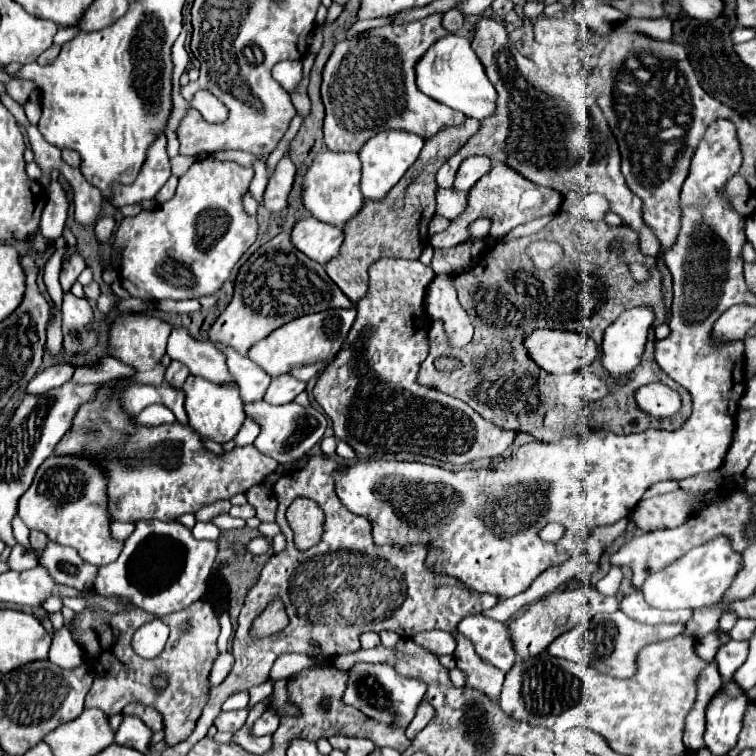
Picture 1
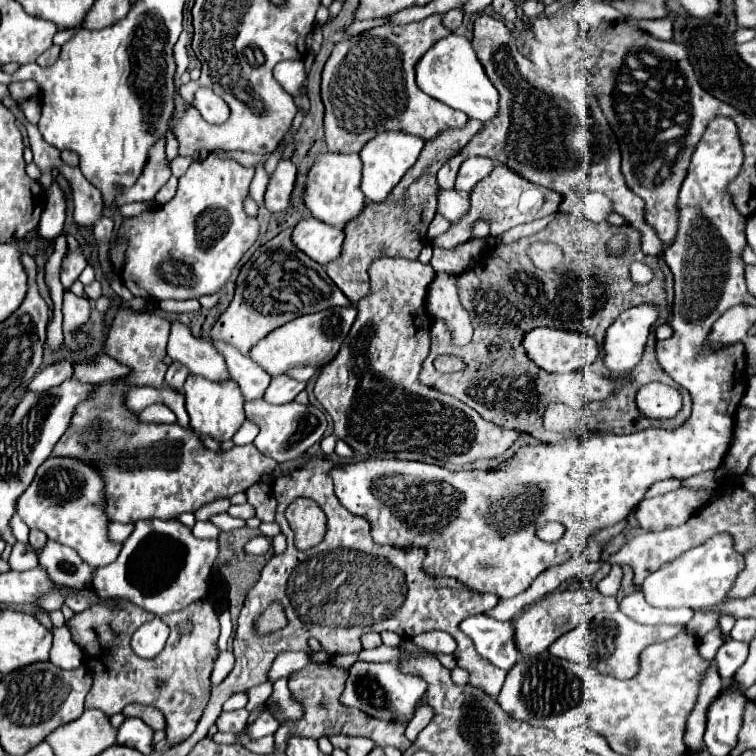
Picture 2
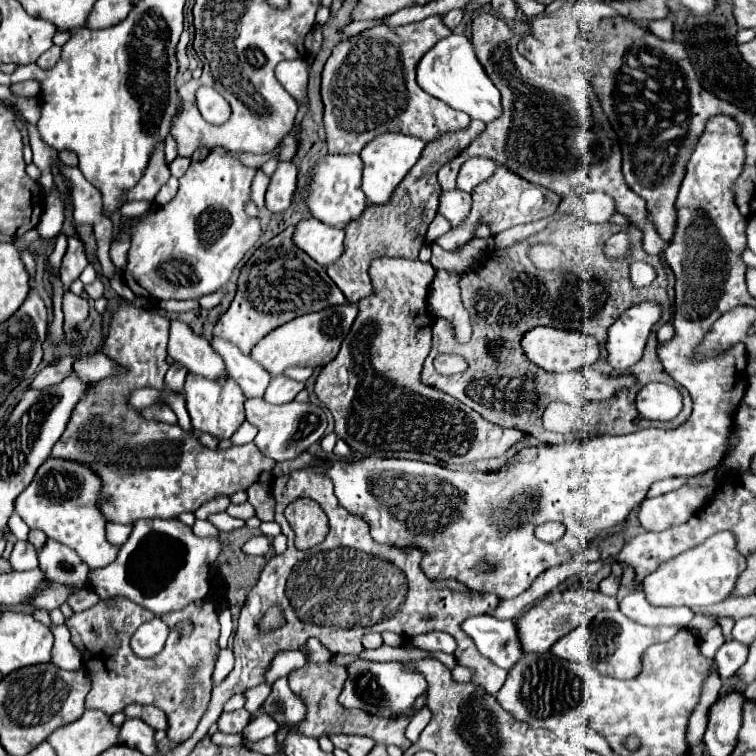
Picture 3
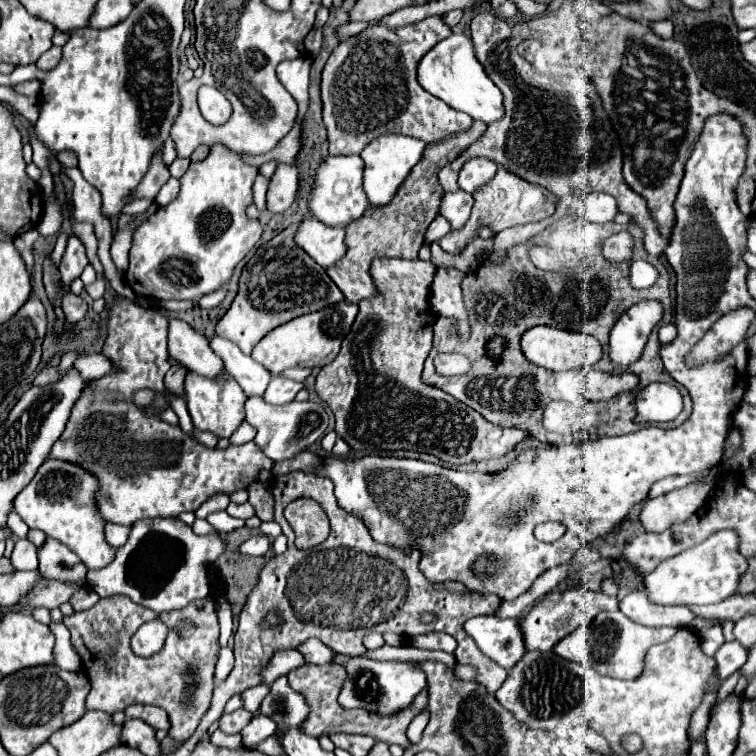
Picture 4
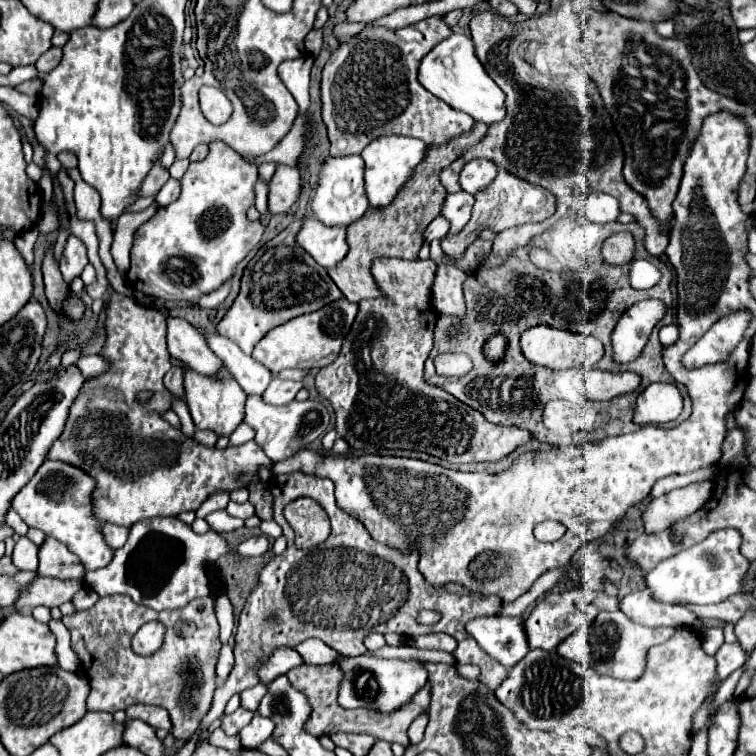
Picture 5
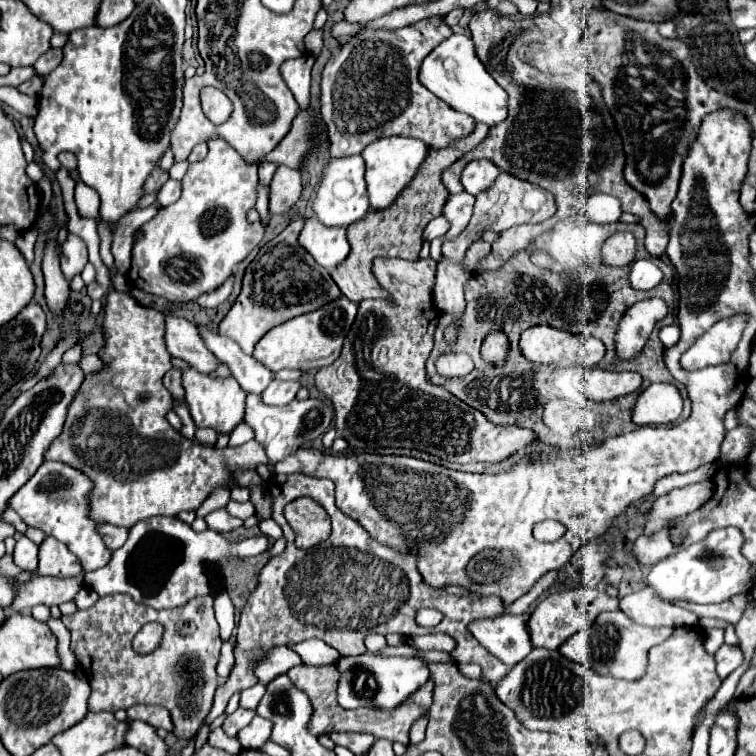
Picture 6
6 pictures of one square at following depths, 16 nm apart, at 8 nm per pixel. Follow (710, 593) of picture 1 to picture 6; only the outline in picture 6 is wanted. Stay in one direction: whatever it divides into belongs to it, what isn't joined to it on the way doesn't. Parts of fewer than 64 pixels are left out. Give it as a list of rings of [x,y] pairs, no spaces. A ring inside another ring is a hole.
[[[738,528],[712,530],[704,540],[660,560],[648,574],[648,586],[652,586],[660,598],[690,600],[696,604],[724,602],[736,594],[746,594],[752,582],[750,562],[742,556],[744,536]]]

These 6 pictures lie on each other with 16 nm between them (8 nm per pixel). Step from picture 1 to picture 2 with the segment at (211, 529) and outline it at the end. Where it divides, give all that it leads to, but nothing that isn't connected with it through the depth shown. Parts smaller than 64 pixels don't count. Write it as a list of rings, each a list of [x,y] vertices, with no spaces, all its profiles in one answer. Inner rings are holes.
[[[200,520],[194,524],[192,532],[198,538],[218,538],[218,534],[220,534],[220,530],[212,522],[200,522]]]

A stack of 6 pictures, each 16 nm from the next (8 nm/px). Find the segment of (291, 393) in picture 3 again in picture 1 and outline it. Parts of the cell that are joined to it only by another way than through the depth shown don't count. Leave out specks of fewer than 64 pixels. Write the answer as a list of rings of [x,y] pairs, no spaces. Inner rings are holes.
[[[282,374],[282,376],[272,378],[272,382],[270,382],[270,386],[268,386],[266,394],[264,394],[264,400],[268,404],[288,404],[304,388],[306,388],[306,382],[300,382],[300,380],[292,378],[290,374]]]

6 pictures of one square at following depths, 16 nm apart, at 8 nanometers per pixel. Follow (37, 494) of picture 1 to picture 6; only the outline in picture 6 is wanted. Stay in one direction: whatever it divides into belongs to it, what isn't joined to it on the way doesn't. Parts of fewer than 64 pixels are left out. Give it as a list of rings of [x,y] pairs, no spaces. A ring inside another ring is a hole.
[[[44,462],[36,474],[24,484],[8,506],[18,512],[18,516],[32,528],[40,528],[44,534],[54,536],[56,540],[64,542],[80,560],[84,572],[102,568],[110,560],[110,550],[104,546],[102,538],[96,532],[96,522],[88,518],[88,492],[92,482],[78,472],[76,468],[62,464],[62,462]]]

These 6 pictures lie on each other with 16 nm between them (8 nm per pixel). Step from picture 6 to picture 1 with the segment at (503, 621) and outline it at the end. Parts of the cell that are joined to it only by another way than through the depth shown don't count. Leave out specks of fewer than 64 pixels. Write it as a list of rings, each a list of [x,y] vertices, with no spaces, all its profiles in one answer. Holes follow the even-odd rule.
[[[480,614],[464,618],[458,628],[474,642],[476,652],[482,654],[482,658],[486,658],[504,672],[514,666],[518,654],[514,652],[514,646],[510,642],[508,622],[498,622]]]

